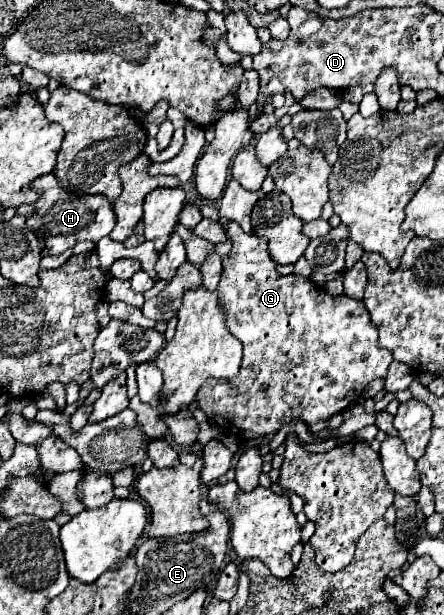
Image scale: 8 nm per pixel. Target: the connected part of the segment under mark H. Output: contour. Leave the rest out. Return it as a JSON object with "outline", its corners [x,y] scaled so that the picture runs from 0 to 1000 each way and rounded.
{"outline":[[[117,283],[77,293],[72,309],[81,309],[90,322],[63,335],[45,335],[36,345],[59,354],[59,364],[77,374],[86,387],[99,387],[95,416],[131,416],[144,407],[167,403],[180,390],[221,393],[225,387],[243,384],[261,364],[261,351],[252,348],[252,332],[243,322],[225,315],[221,319],[153,315],[140,302],[131,302]]]}

